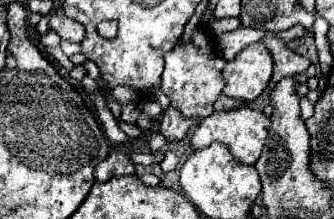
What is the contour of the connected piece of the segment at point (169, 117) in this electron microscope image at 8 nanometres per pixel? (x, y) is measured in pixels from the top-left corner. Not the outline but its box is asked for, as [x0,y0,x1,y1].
[160,107,200,143]

